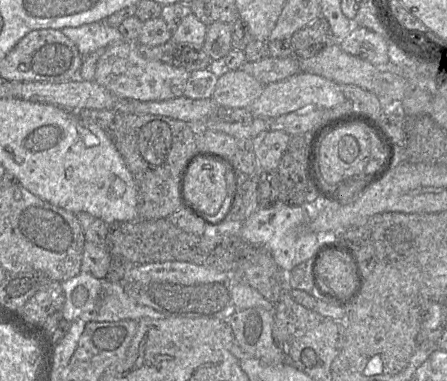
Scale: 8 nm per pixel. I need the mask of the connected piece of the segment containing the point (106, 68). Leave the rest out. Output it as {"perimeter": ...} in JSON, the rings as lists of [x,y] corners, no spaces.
{"perimeter":[[[127,40],[114,43],[102,51],[96,64],[94,81],[107,89],[118,99],[136,100],[143,102],[159,102],[183,96],[186,82],[191,72],[181,67],[168,65],[160,61],[144,58],[136,49],[135,42]]]}

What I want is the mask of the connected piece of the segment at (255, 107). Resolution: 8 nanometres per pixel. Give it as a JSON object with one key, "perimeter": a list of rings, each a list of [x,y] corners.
{"perimeter":[[[299,72],[281,81],[264,86],[261,95],[249,106],[256,118],[270,119],[308,108],[330,109],[347,101],[342,86],[325,77]]]}

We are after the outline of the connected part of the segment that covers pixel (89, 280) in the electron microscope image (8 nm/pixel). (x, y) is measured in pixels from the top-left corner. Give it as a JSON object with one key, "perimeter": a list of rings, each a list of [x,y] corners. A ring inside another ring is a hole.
{"perimeter":[[[81,271],[68,280],[62,281],[61,287],[65,295],[61,312],[68,322],[73,322],[76,319],[83,319],[87,322],[114,322],[124,319],[138,321],[141,318],[165,318],[162,313],[134,301],[126,294],[120,283],[113,282],[106,277],[97,278]]]}

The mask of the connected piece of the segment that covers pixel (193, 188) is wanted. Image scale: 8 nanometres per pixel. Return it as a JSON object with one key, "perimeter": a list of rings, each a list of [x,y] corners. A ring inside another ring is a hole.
{"perimeter":[[[206,158],[197,159],[183,179],[182,191],[187,204],[212,217],[218,213],[227,196],[224,167]]]}

